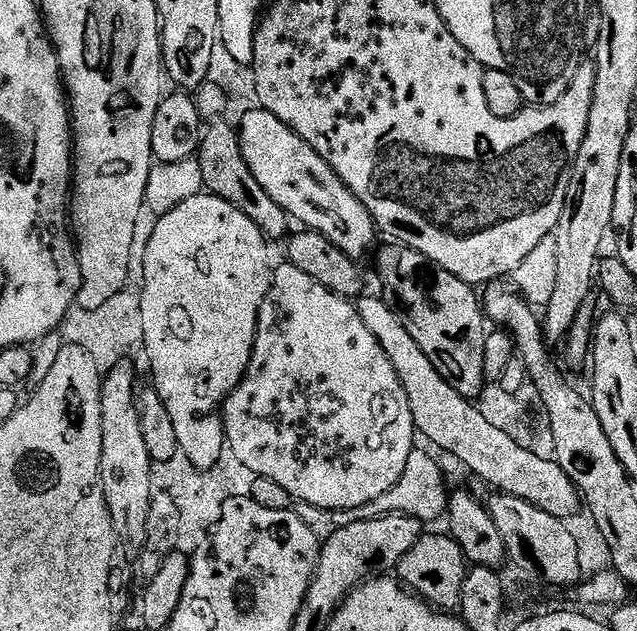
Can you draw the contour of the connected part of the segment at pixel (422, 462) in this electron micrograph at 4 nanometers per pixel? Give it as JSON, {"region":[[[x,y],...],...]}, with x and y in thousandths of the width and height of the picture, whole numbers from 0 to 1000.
{"region":[[[653,710],[645,715],[642,735],[636,735],[636,748],[630,761],[604,786],[586,792],[579,799],[567,799],[567,805],[548,805],[546,808],[529,808],[518,816],[520,834],[531,837],[560,830],[567,824],[586,824],[606,815],[641,815],[644,821],[653,821],[655,826],[666,830],[675,830],[697,819],[702,813],[702,792],[705,775],[702,764],[695,759],[695,745],[669,719],[662,710]]]}

